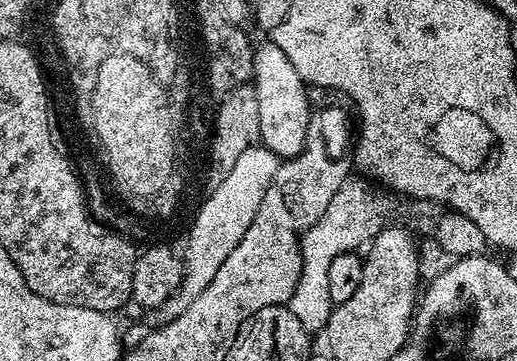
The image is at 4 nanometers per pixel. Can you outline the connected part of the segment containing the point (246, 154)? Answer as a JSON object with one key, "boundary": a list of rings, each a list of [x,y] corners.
{"boundary":[[[253,146],[245,149],[232,170],[228,170],[227,177],[219,185],[211,189],[203,202],[194,225],[190,228],[190,237],[186,240],[186,252],[184,251],[184,271],[182,285],[156,310],[159,321],[175,320],[200,294],[204,294],[204,286],[216,278],[216,270],[224,266],[224,258],[232,254],[236,242],[244,238],[244,230],[252,226],[252,218],[256,218],[256,210],[260,210],[260,202],[272,186],[272,178],[276,178],[276,170],[280,163],[280,157],[268,148]]]}

